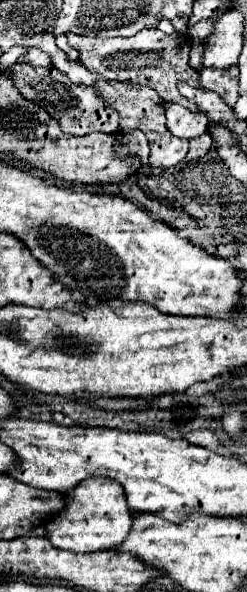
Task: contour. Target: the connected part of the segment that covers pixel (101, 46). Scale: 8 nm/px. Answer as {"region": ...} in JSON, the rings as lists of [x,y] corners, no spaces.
{"region":[[[142,29],[130,39],[122,37],[112,37],[112,39],[102,39],[102,37],[82,37],[82,35],[72,35],[68,33],[68,43],[80,51],[80,63],[90,69],[96,77],[108,79],[108,81],[124,81],[132,85],[146,85],[152,87],[164,101],[168,103],[178,103],[192,113],[200,113],[202,109],[194,103],[188,101],[186,97],[180,95],[178,83],[184,81],[190,87],[200,87],[198,83],[198,71],[188,65],[188,53],[190,53],[190,39],[184,33],[172,33],[166,35],[160,29]]]}

